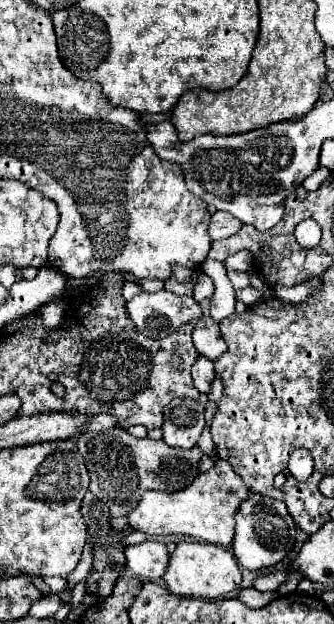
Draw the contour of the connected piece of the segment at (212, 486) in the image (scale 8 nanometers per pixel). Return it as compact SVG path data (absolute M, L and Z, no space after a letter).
M218 460L218 464L214 464L204 474L198 474L198 478L180 492L146 492L138 506L128 514L128 520L130 526L148 536L176 534L228 546L234 540L234 514L238 512L240 502L248 496L250 488L242 482L242 478L232 470L226 460Z

